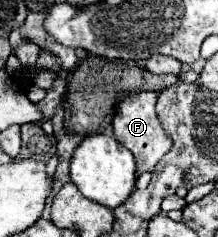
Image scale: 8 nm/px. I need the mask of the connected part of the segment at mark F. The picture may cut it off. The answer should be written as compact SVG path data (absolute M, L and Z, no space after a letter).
M144 92L144 94L130 94L128 98L124 98L118 106L118 112L112 120L112 126L114 126L114 136L116 140L126 146L134 158L136 158L136 168L138 168L138 174L142 172L152 172L154 166L160 162L160 158L172 148L172 140L170 140L170 134L160 126L160 120L156 116L156 98L158 94L152 94L152 92Z

